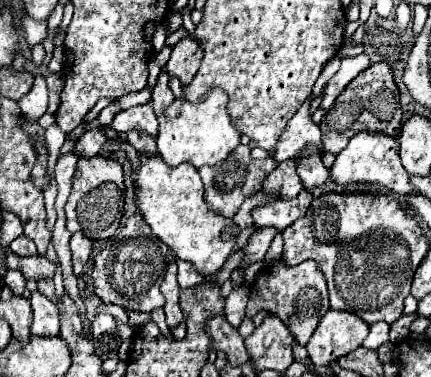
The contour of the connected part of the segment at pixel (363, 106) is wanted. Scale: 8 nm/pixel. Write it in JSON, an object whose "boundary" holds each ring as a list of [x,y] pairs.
{"boundary":[[[378,61],[372,63],[368,69],[364,69],[362,73],[358,73],[354,81],[346,85],[344,93],[336,99],[332,109],[324,113],[324,119],[320,123],[324,149],[338,155],[356,133],[382,133],[398,139],[402,131],[402,113],[404,113],[400,109],[398,95],[400,91],[394,83],[392,69],[388,63]]]}

